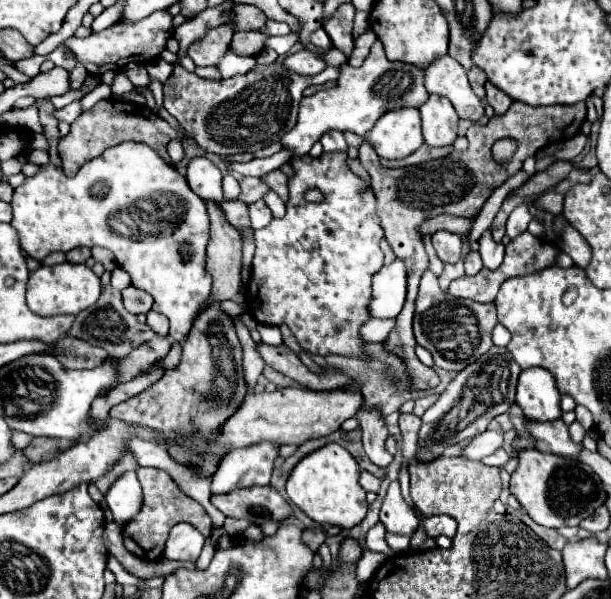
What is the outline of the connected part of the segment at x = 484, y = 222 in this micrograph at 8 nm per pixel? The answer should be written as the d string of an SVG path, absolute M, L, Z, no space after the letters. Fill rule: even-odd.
M519 171L517 175L513 175L513 177L509 178L509 181L506 181L502 186L493 191L484 203L479 216L475 219L473 229L468 235L469 243L474 242L481 237L483 232L490 227L495 215L498 213L509 192L515 190L515 187L519 187L519 185L521 185L523 181L527 181L527 179L529 179L529 175L525 175L523 171Z

